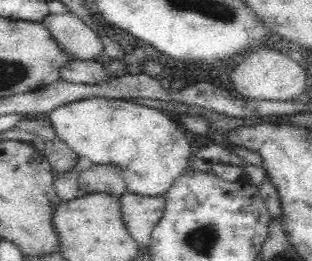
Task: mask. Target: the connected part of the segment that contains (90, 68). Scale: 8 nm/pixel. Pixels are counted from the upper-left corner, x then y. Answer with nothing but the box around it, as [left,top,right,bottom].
[60,59,117,84]

